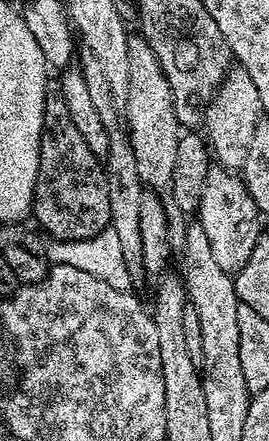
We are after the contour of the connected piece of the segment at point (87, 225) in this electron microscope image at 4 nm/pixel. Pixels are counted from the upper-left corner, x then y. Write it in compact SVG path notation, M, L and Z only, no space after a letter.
M49 93L45 97L39 173L31 215L34 220L37 218L36 226L50 240L83 241L95 237L95 233L111 224L111 197L107 197L107 177L102 160L91 153L87 141L83 141L83 133L75 129L67 101L63 101L59 93Z

